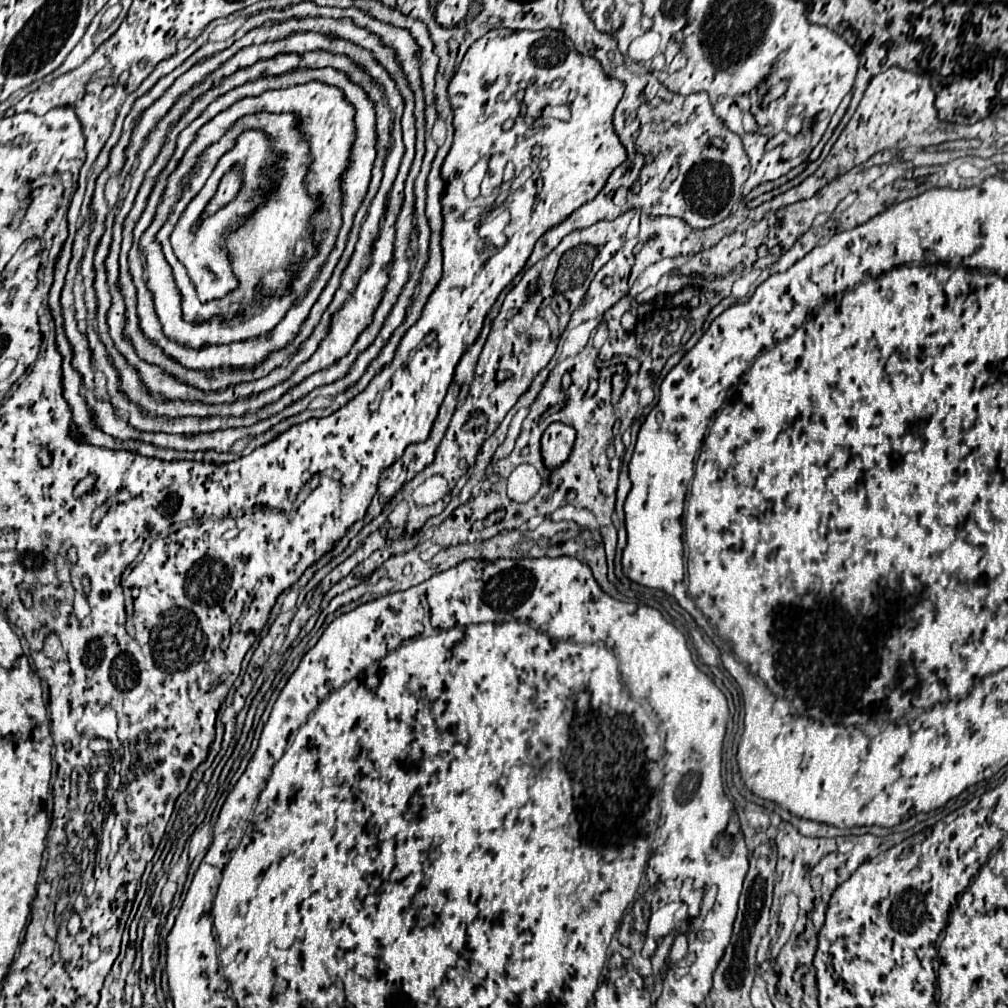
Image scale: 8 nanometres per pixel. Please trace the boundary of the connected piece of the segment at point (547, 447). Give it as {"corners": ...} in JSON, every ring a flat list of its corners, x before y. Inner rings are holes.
{"corners":[[552,423,542,437,542,457,546,467,554,469,568,459,568,451,572,449,574,429,564,423]]}

